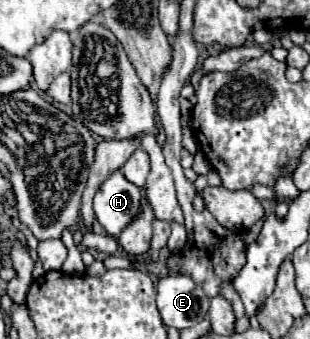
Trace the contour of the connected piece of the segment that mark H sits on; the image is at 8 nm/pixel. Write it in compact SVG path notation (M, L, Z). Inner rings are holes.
M122 171L112 173L94 197L94 213L110 237L120 237L122 229L138 217L142 209L142 191L126 181Z

